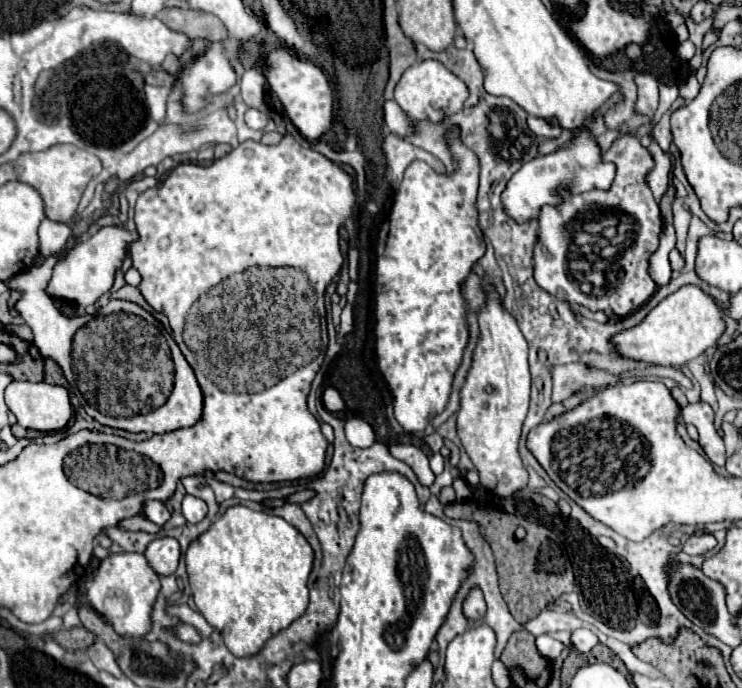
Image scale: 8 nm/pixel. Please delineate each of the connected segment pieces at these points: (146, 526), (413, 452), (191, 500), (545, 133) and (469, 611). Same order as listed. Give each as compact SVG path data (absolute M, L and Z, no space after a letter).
M147 518L123 520L123 522L119 524L119 528L123 528L123 530L145 530L145 532L151 532L151 534L159 534L159 532L161 532L161 526L153 524L153 522L147 520Z
M409 446L403 454L403 460L413 468L413 472L417 474L421 486L429 488L435 482L435 474L429 468L429 458L417 446Z
M189 494L183 498L183 516L187 518L187 522L197 524L205 518L205 514L207 514L207 504L201 498Z
M531 116L531 118L527 118L527 122L529 122L529 128L537 134L537 136L541 136L541 138L559 138L561 134L563 134L563 128L557 128L557 124L545 124L545 120L537 120L535 116Z
M473 588L471 594L467 596L465 604L463 604L463 614L473 618L473 620L481 620L483 614L485 614L485 600L483 600L483 594L479 588Z

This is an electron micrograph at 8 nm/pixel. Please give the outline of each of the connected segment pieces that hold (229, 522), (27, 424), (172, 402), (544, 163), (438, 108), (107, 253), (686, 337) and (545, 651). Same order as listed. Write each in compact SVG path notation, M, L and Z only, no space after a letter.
M231 506L197 538L197 544L193 542L187 550L187 572L193 600L205 620L221 632L225 646L235 656L257 654L265 640L287 628L307 610L307 578L313 568L313 558L313 548L293 524L247 506Z
M11 382L5 390L5 402L9 410L17 416L17 422L23 428L39 430L39 432L59 432L67 426L71 420L71 402L69 402L69 392L63 386L51 386L47 382Z
M165 332L165 338L169 340L169 348L171 348L171 354L173 354L173 362L175 362L175 388L169 396L169 400L153 410L151 414L145 414L145 416L133 416L133 418L109 418L109 416L103 416L102 413L97 412L96 408L87 404L81 394L79 394L79 400L81 406L92 418L97 420L102 425L109 426L111 428L121 428L121 430L127 430L127 432L145 432L145 434L167 434L167 432L173 432L173 430L179 430L179 428L189 428L189 426L195 426L201 416L203 416L203 392L201 392L201 386L195 378L195 372L193 368L189 366L189 362L185 360L185 356L181 354L179 346L175 344L175 340Z
M579 130L577 138L569 144L569 148L551 152L547 156L539 156L531 162L527 162L515 176L509 180L507 188L501 194L503 206L511 218L517 222L525 222L531 218L537 218L541 206L545 204L557 204L557 188L569 188L571 192L587 192L587 190L607 190L613 182L615 176L615 166L613 164L603 164L599 146L595 144L593 136Z
M423 60L413 64L411 68L405 70L401 76L397 88L395 88L395 100L397 104L413 118L413 120L431 120L431 122L441 122L443 118L455 114L461 110L463 102L469 96L469 88L461 84L459 76L453 76L439 60Z
M103 226L99 230L93 230L91 236L81 240L65 256L65 260L53 268L53 278L49 280L45 292L53 298L73 300L79 306L93 304L101 294L111 290L115 274L127 258L127 252L133 242L137 242L137 232L127 230L125 226Z
M687 284L659 302L649 316L635 328L613 338L617 350L633 360L645 360L661 366L683 366L713 348L725 332L725 308L701 288Z
M537 636L535 644L537 644L539 654L545 656L545 658L549 658L549 660L559 658L559 654L565 650L565 644L559 642L559 640L555 640L555 638L551 638L551 636Z

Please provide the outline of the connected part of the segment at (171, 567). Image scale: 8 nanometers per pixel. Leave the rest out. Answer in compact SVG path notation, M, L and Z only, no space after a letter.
M157 538L147 546L145 556L157 574L173 574L181 558L181 546L175 538Z

